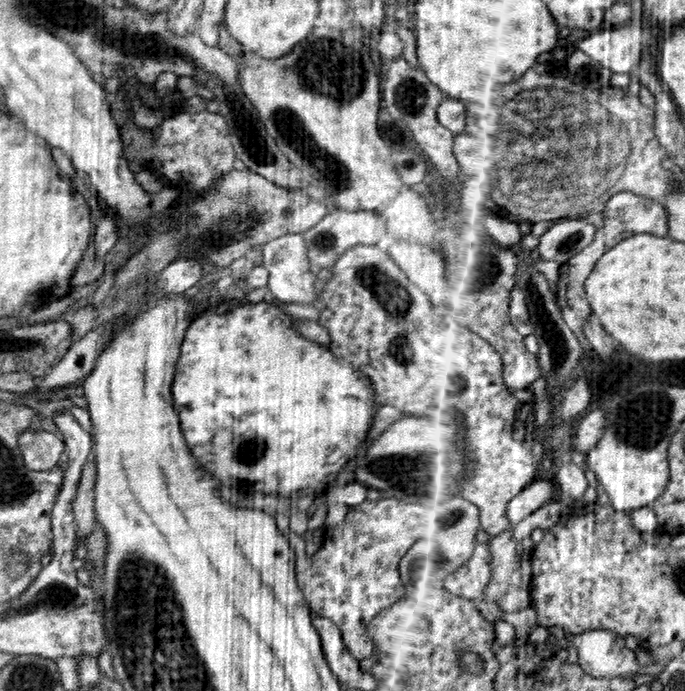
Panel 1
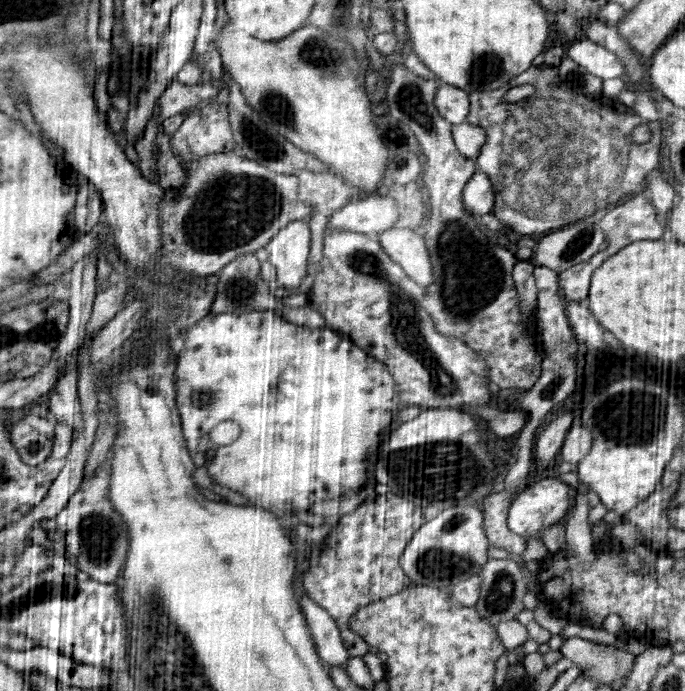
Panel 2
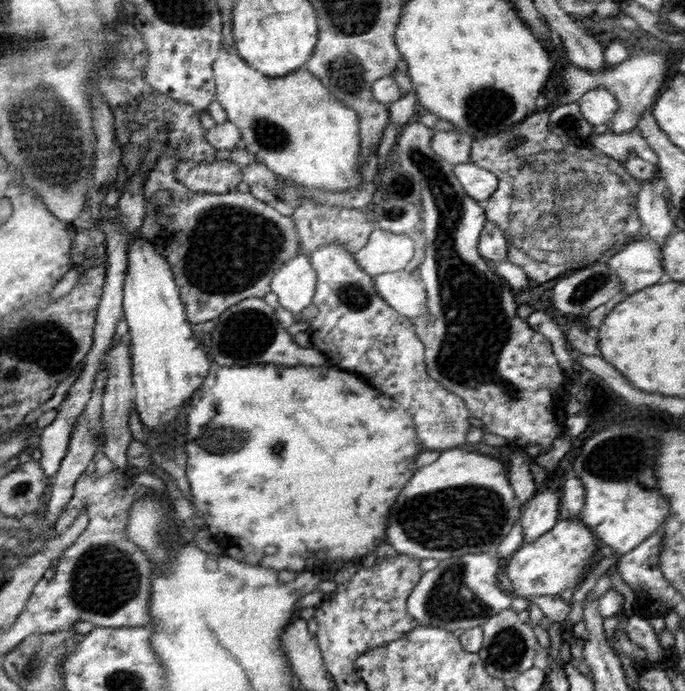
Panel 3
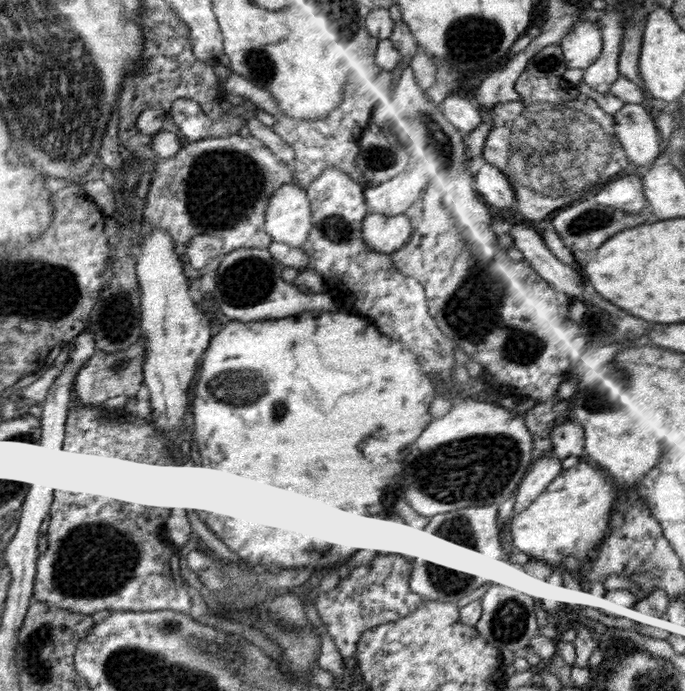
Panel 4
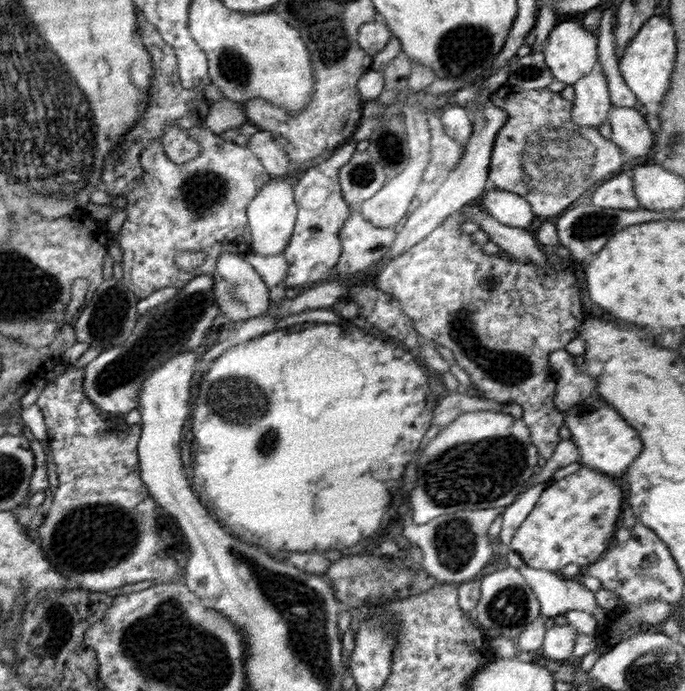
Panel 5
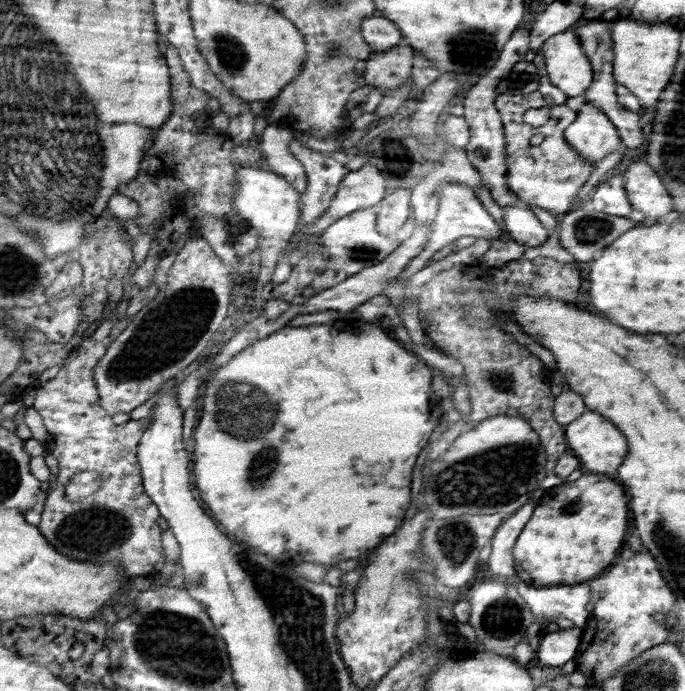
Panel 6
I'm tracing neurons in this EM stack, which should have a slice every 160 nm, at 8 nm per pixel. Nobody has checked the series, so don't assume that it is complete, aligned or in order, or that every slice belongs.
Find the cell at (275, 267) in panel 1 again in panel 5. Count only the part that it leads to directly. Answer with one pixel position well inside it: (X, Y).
(272, 215)

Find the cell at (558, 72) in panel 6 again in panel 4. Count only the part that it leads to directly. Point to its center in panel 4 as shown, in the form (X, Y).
(583, 45)

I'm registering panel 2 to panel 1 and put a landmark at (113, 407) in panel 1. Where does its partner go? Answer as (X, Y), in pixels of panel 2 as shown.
(114, 400)

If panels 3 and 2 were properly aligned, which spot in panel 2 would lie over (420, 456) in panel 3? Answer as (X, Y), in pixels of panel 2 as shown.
(415, 412)

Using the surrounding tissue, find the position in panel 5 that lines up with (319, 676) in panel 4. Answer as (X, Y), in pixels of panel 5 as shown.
(325, 649)

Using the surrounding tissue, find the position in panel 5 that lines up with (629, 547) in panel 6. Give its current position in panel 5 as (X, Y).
(632, 539)

